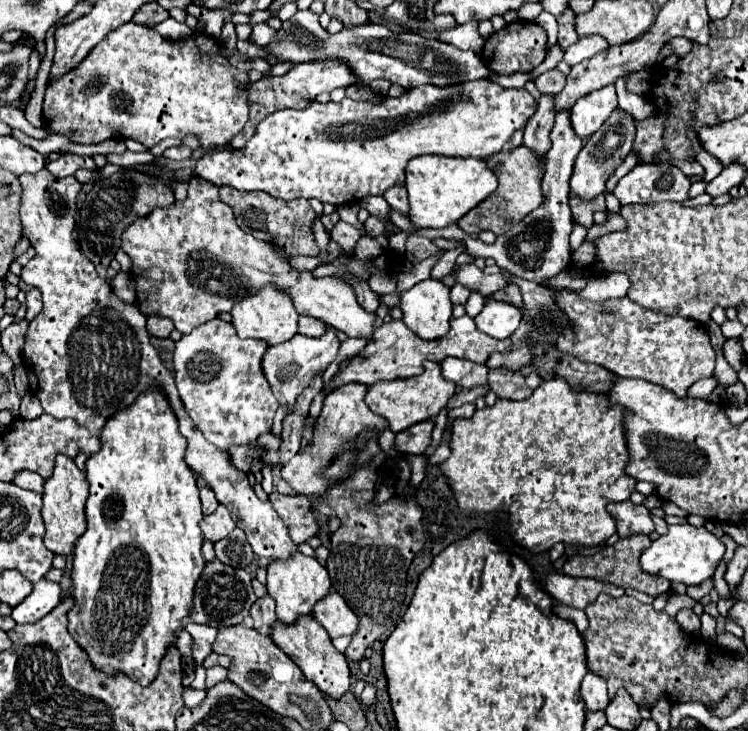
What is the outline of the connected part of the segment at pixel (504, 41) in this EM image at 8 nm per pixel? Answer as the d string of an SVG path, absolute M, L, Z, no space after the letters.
M515 21L515 23L505 25L499 33L495 31L485 41L485 47L481 51L481 61L491 71L501 73L501 75L511 75L515 71L527 73L527 71L531 71L543 63L543 49L545 49L543 43L547 43L543 27L539 27L537 23L529 23L529 21Z

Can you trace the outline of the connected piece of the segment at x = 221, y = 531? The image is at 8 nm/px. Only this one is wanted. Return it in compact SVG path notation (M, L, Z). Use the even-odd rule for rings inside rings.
M219 505L213 515L203 517L201 529L203 529L203 537L215 543L219 539L225 539L235 529L235 525L233 525L233 519L231 519L229 511L225 509L225 505Z

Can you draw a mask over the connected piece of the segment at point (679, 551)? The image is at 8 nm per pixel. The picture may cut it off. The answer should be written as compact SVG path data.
M683 523L683 525L669 525L669 531L661 535L657 541L653 541L651 547L645 549L639 561L643 571L661 575L671 583L699 585L701 581L709 579L715 573L723 555L725 555L725 545L721 543L719 537L715 537L705 527L693 527L689 523Z

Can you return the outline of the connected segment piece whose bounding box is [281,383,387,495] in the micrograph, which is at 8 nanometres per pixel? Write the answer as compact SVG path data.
M349 383L349 385L341 385L337 389L331 389L331 393L327 393L325 401L323 401L323 411L317 419L317 437L313 439L313 443L297 453L289 463L285 463L281 467L281 475L283 479L297 491L303 495L321 495L329 481L321 479L317 475L317 469L325 463L329 463L333 457L337 457L337 453L349 449L349 445L353 445L355 437L365 431L365 429L387 429L387 421L379 415L375 415L373 411L367 409L365 405L365 393L369 389L365 389L365 385L357 385L357 383Z

